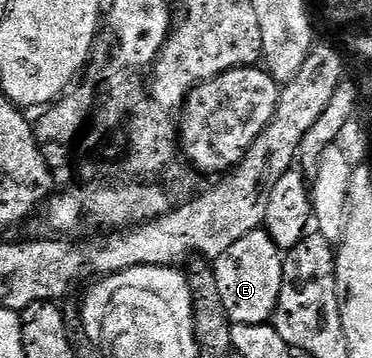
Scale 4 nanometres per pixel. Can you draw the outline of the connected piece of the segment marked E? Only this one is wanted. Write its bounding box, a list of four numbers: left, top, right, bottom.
[212,230,284,324]

